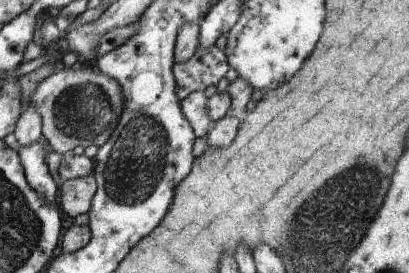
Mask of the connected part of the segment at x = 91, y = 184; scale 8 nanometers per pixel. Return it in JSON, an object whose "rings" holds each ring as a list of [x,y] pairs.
{"rings":[[[94,174],[83,178],[66,180],[60,185],[62,193],[60,193],[59,207],[62,212],[67,213],[71,217],[89,213],[91,210],[94,196],[98,191],[97,179]]]}

